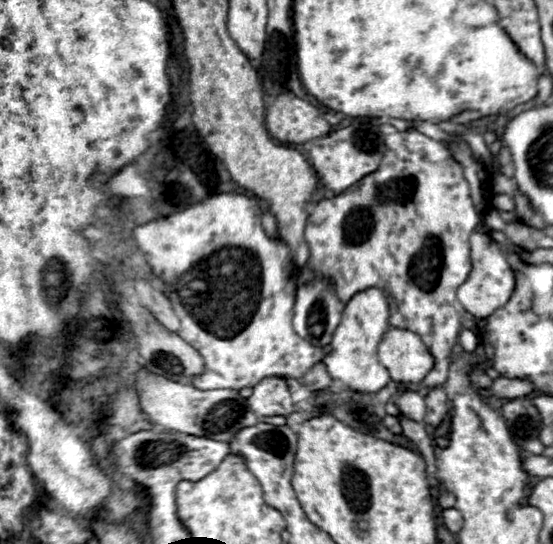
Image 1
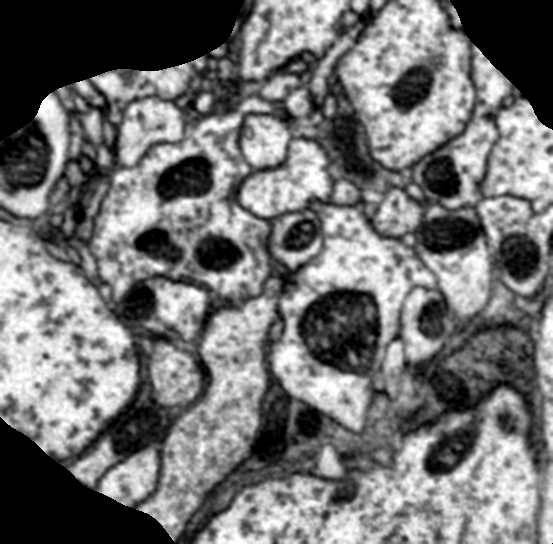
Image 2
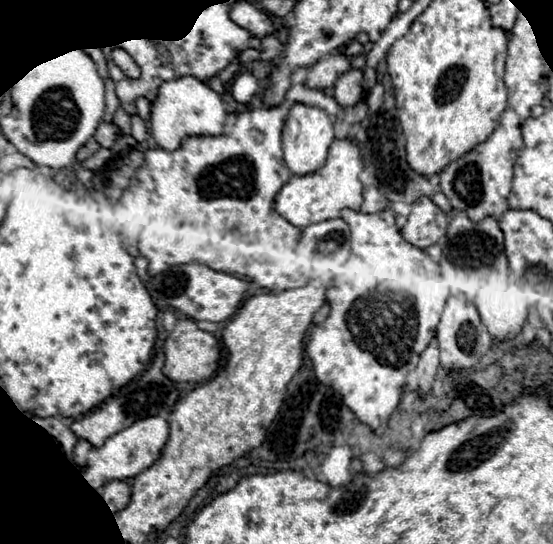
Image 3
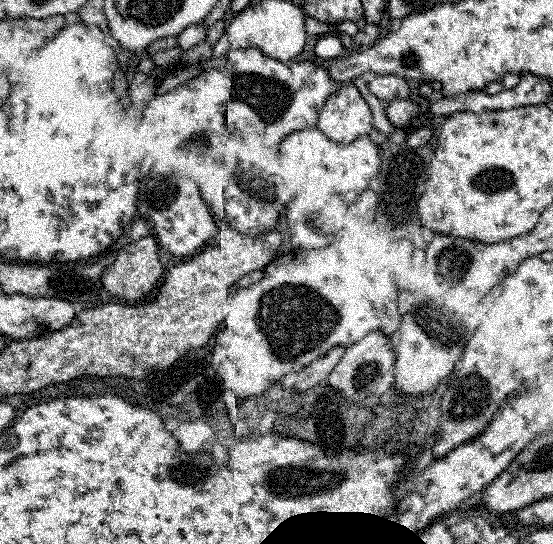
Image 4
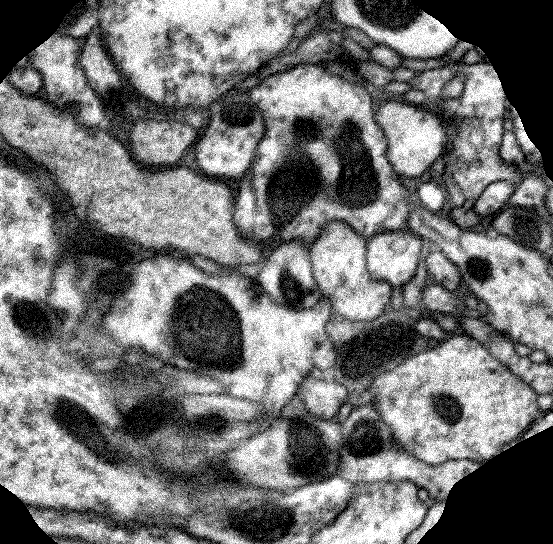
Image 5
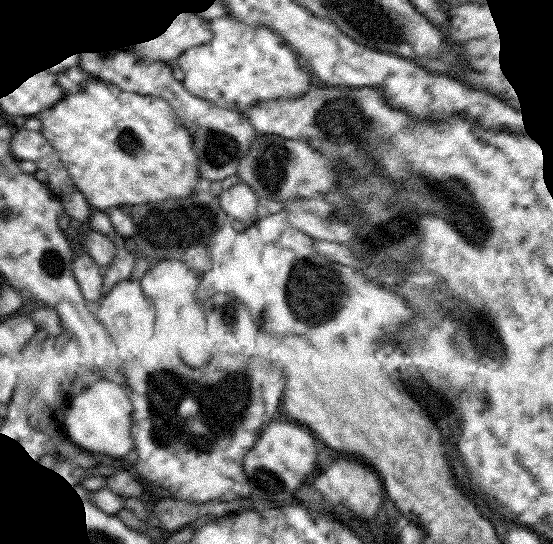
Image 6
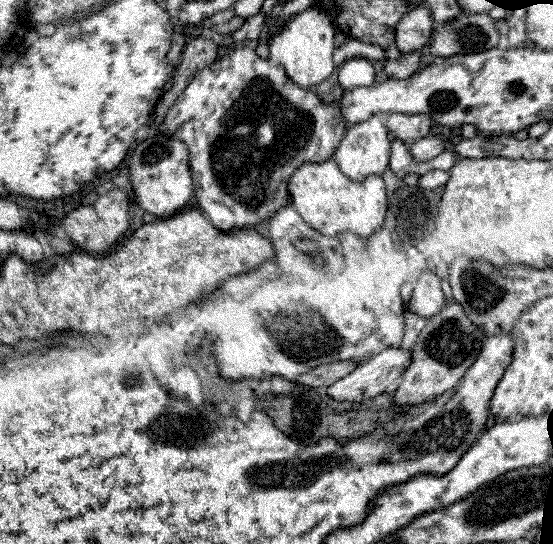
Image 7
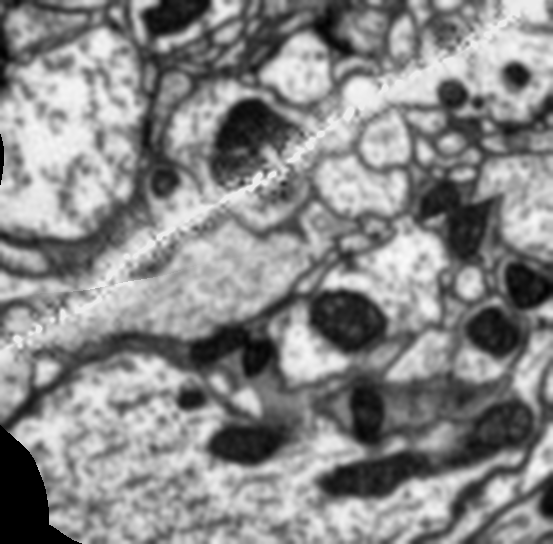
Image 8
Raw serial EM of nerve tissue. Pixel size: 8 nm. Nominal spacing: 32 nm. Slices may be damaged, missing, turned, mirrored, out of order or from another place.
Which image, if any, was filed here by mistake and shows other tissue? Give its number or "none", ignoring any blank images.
none

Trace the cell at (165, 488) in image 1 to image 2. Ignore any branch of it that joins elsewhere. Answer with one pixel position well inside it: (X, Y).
(520, 239)

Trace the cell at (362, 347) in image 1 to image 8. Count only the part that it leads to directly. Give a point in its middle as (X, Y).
(349, 189)

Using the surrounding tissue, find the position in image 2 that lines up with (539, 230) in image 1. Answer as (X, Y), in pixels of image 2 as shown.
(78, 119)

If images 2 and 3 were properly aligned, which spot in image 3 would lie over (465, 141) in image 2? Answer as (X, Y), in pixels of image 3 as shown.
(493, 149)

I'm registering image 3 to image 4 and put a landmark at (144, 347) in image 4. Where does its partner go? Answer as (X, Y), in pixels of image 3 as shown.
(245, 409)

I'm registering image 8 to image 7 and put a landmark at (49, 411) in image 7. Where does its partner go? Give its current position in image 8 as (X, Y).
(105, 432)

